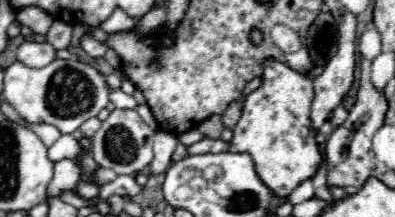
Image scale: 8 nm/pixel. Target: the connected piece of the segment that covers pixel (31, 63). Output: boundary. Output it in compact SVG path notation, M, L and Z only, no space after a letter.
M24 41L18 47L18 59L28 67L44 67L56 59L56 49L50 43Z

